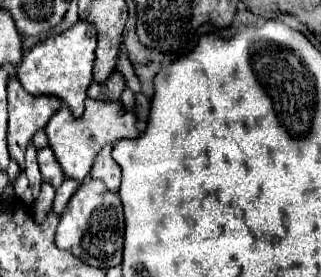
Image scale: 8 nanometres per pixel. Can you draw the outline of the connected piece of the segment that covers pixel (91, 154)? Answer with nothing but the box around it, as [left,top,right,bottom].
[44,98,138,182]

